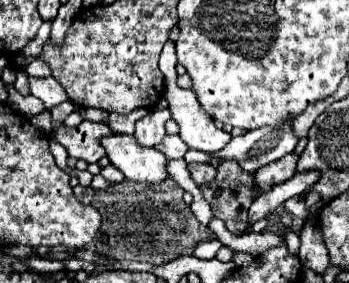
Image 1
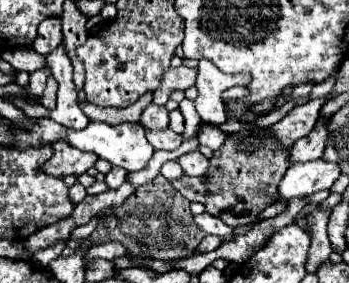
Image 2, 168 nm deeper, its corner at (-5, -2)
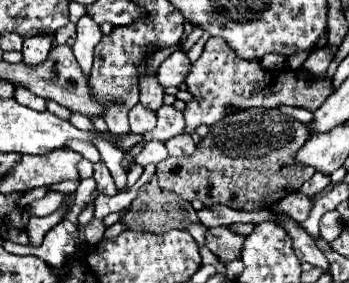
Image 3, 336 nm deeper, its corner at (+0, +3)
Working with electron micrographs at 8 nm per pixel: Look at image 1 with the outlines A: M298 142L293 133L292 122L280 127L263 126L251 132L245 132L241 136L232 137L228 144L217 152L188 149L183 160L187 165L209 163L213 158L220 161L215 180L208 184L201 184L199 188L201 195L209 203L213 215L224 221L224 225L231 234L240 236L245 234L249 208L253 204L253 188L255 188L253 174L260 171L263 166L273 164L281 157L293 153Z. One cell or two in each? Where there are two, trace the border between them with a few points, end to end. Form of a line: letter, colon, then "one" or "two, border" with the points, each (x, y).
A: two, border (220, 161), (222, 159), (235, 161), (252, 174)

